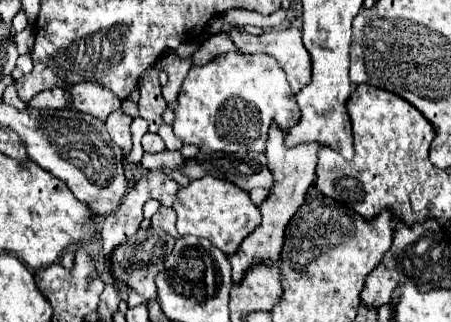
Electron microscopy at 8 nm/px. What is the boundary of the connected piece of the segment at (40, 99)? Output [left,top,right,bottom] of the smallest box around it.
[28,89,66,109]

